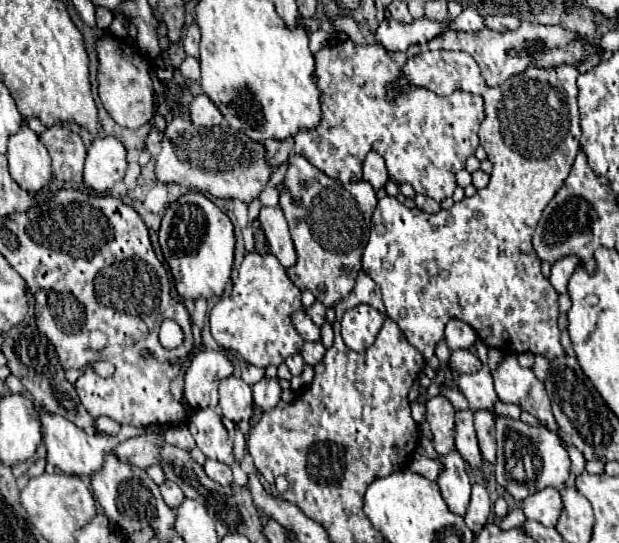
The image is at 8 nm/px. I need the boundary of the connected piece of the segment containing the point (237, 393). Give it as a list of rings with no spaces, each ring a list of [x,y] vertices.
[[[235,375],[227,377],[219,385],[219,407],[223,411],[223,417],[227,417],[233,423],[249,421],[253,415],[251,387]]]

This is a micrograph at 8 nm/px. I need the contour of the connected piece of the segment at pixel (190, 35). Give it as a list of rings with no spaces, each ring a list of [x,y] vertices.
[[[193,21],[193,23],[187,27],[185,39],[183,39],[183,45],[185,45],[185,53],[187,53],[187,55],[193,55],[193,57],[197,57],[197,55],[199,55],[199,41],[201,41],[201,35],[199,35],[197,23]]]

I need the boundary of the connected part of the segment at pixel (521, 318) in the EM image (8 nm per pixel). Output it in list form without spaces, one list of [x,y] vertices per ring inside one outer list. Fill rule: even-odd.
[[[561,65],[561,67],[555,67],[551,71],[547,69],[537,69],[537,67],[529,67],[523,75],[517,75],[517,77],[511,77],[507,79],[503,85],[497,85],[497,87],[491,87],[483,99],[485,99],[485,121],[481,123],[481,131],[479,131],[479,139],[481,139],[481,145],[485,147],[487,155],[489,155],[489,161],[493,163],[493,171],[491,171],[491,181],[485,189],[479,189],[473,197],[465,197],[463,201],[455,203],[451,209],[441,209],[439,213],[425,213],[417,207],[409,209],[405,207],[403,203],[399,203],[395,197],[389,197],[385,195],[383,199],[379,199],[377,203],[377,209],[373,213],[373,219],[371,219],[371,233],[369,233],[369,243],[365,247],[365,253],[363,253],[363,271],[379,285],[381,293],[383,293],[383,303],[385,303],[385,315],[389,319],[393,319],[399,329],[405,333],[407,341],[417,347],[425,359],[431,359],[433,353],[435,353],[435,345],[443,339],[443,329],[447,325],[449,319],[457,317],[465,323],[469,323],[475,333],[479,335],[479,339],[487,345],[487,347],[495,347],[495,349],[501,349],[505,353],[513,353],[513,355],[519,355],[519,353],[533,353],[533,355],[543,355],[547,359],[557,359],[557,357],[565,357],[565,349],[559,341],[559,327],[557,327],[557,319],[559,319],[559,303],[557,303],[557,297],[559,293],[551,287],[549,279],[545,279],[541,275],[541,261],[531,245],[531,237],[533,237],[533,231],[537,227],[537,221],[541,219],[543,215],[543,209],[547,207],[547,203],[553,199],[553,195],[557,193],[557,189],[563,185],[563,181],[567,179],[569,171],[571,171],[571,165],[575,161],[575,155],[579,153],[579,137],[581,137],[581,127],[579,127],[579,111],[577,111],[577,67],[573,65]]]

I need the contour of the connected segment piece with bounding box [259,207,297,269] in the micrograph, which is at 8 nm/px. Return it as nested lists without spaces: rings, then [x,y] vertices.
[[[265,207],[265,209],[261,209],[259,221],[261,221],[261,227],[267,235],[269,251],[277,257],[277,261],[285,269],[293,267],[297,261],[297,253],[295,253],[295,245],[293,245],[291,233],[287,229],[287,221],[285,221],[283,211],[279,207]]]

